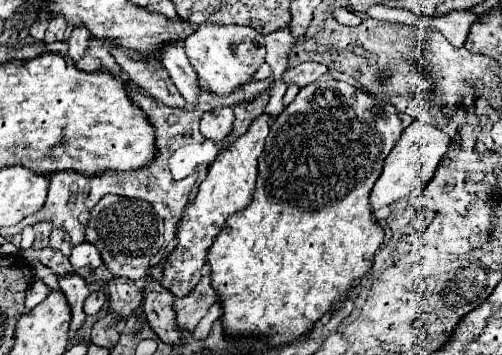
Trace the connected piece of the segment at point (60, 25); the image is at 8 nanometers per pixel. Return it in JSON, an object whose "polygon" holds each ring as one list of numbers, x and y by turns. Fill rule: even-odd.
{"polygon":[[57,16,57,20,51,20,49,22,49,28,45,32,45,42,57,42,57,40,63,40,63,32,65,32,65,20,61,20,61,16]]}

